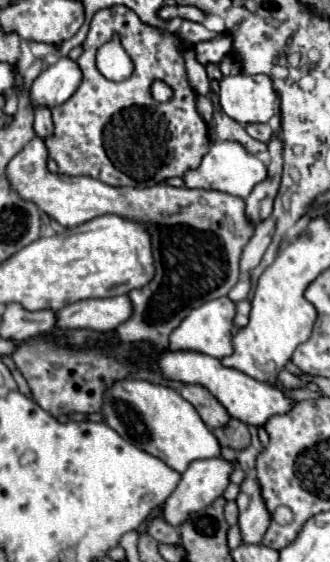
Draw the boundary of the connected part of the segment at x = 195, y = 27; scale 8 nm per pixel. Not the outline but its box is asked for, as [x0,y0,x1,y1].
[178,21,218,45]

